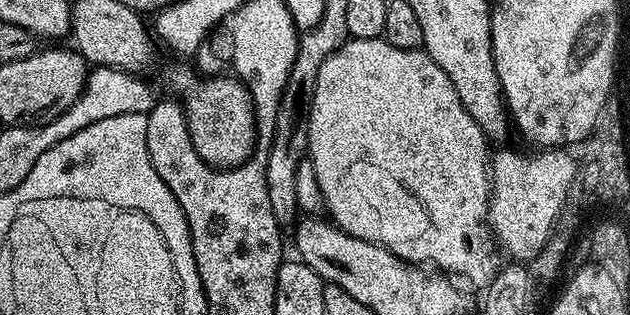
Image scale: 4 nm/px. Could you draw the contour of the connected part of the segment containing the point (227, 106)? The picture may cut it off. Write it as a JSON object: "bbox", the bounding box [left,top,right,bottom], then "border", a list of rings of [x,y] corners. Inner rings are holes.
{"bbox":[172,68,256,169],"border":[[[178,68],[172,75],[172,87],[183,106],[196,152],[214,169],[242,166],[256,149],[256,108],[247,87],[235,77],[201,77],[193,71]]]}

